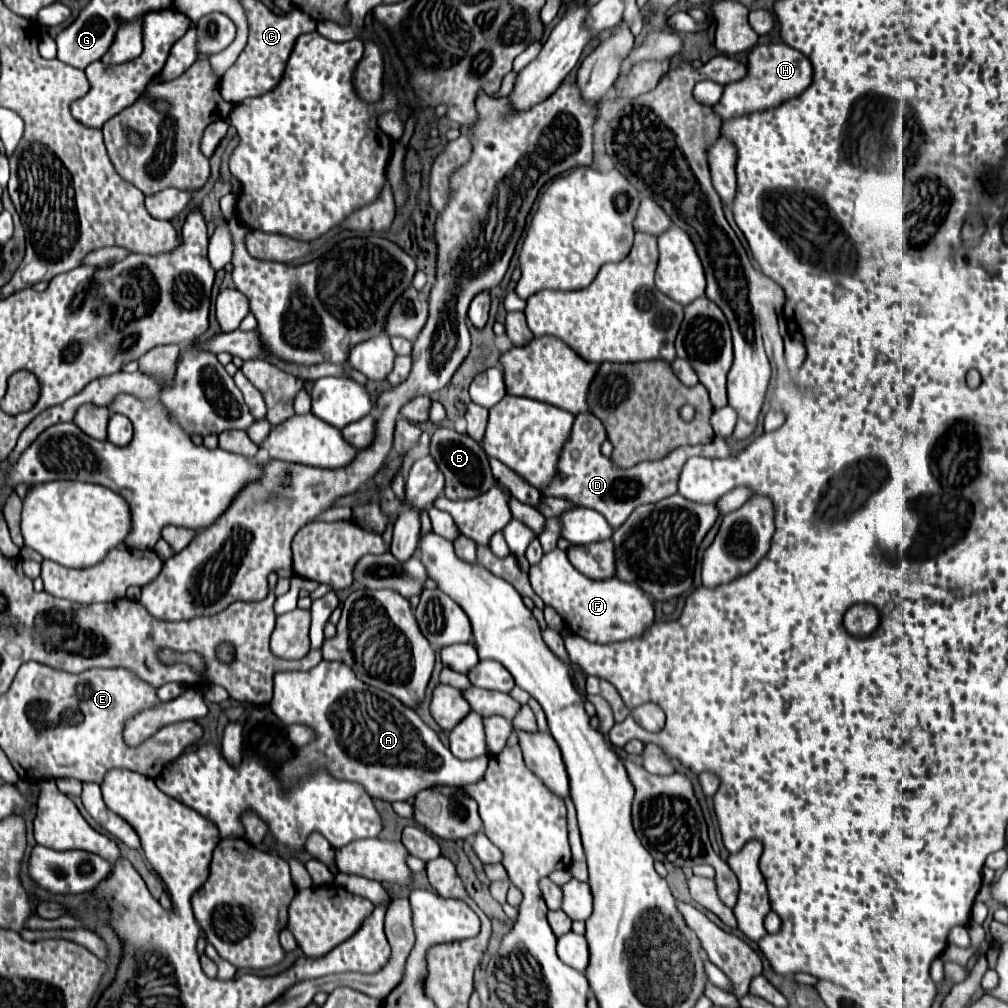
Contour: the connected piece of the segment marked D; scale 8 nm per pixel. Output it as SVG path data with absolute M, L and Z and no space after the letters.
M591 412L577 414L571 438L567 440L561 452L559 474L553 480L553 484L549 484L547 490L543 490L543 496L561 496L573 500L577 506L593 508L599 514L603 514L613 528L619 528L637 506L653 504L663 500L665 496L677 494L677 478L691 456L709 456L709 458L731 456L729 442L723 436L715 436L715 440L711 440L709 444L679 446L671 450L671 454L659 460L647 460L633 468L619 468L613 464L613 460L601 454L601 444L605 440L607 440L605 426L595 414Z

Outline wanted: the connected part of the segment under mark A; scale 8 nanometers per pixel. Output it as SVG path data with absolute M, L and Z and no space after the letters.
M321 660L315 668L307 672L277 672L275 674L275 694L271 700L273 714L283 724L307 724L315 730L317 738L299 750L299 756L281 768L281 780L285 786L295 784L303 774L317 766L325 766L335 778L359 782L373 798L381 798L387 802L395 800L413 800L417 792L433 788L433 786L467 786L477 782L487 770L487 756L475 760L459 760L451 754L449 748L443 746L439 736L423 724L423 720L415 714L413 708L405 706L401 700L367 686L361 682L349 666L341 662Z

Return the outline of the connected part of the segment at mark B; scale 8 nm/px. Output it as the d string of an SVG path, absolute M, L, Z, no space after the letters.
M437 428L437 432L431 436L431 456L435 458L439 470L445 474L445 496L449 500L475 498L479 494L485 494L495 484L487 454L467 434L459 434L451 428Z

